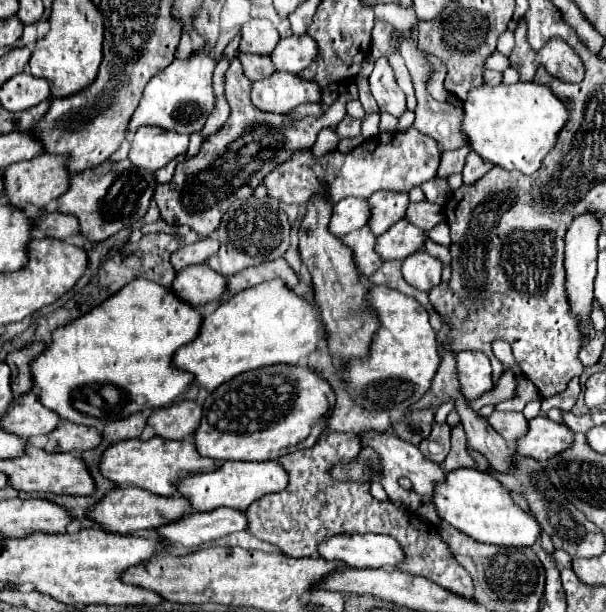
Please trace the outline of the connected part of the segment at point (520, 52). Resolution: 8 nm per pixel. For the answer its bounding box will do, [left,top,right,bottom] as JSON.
[509,20,539,82]

